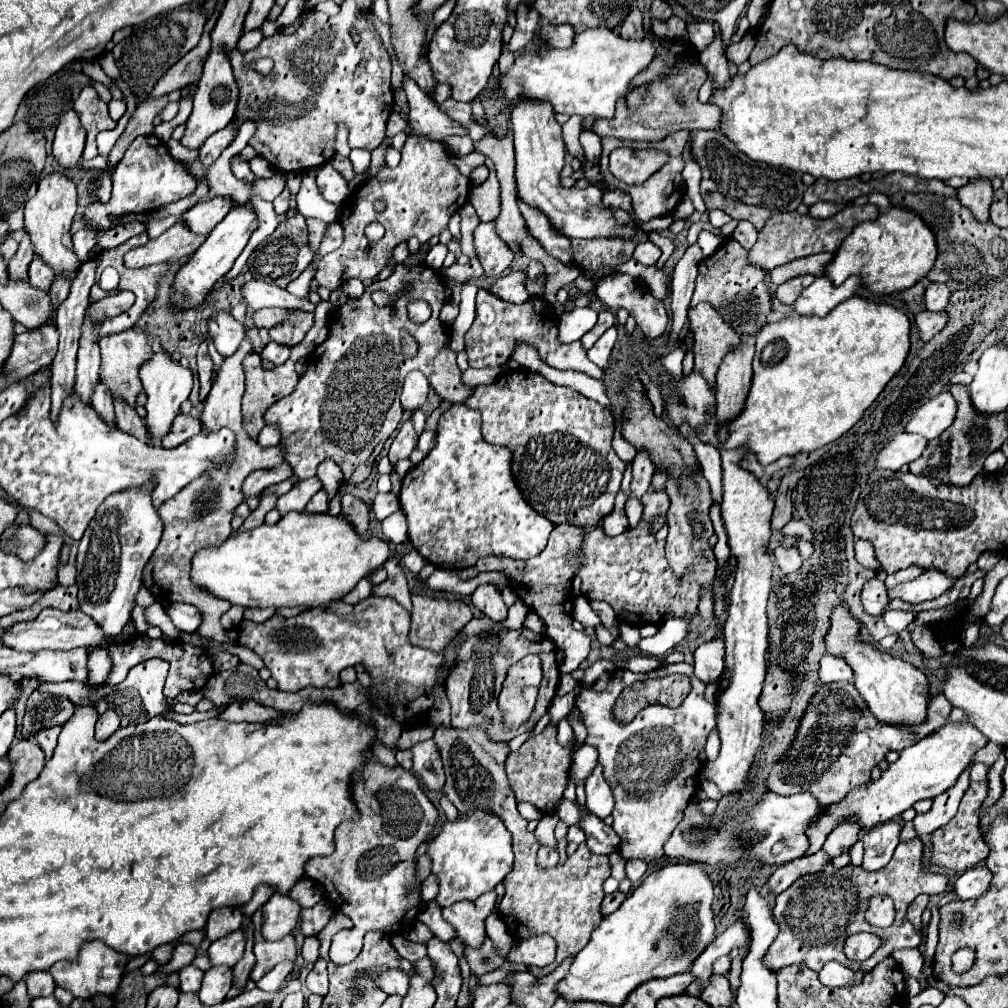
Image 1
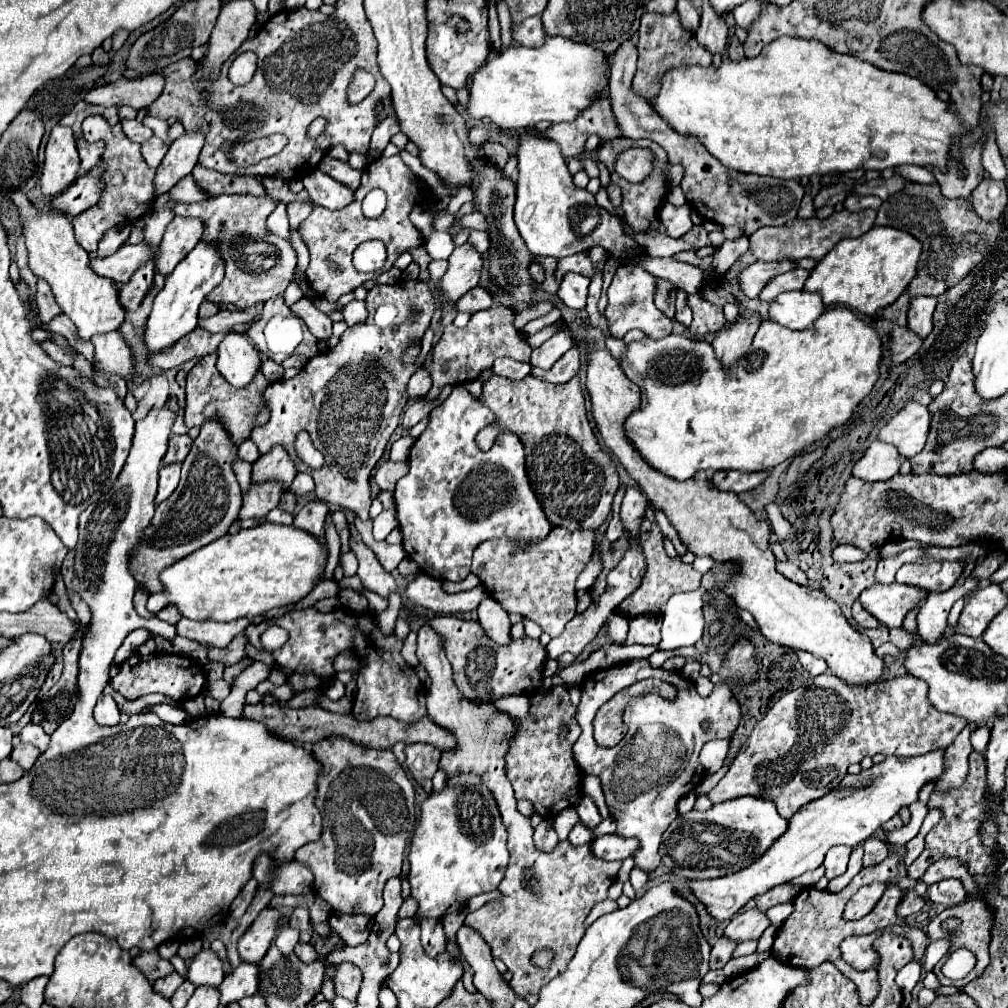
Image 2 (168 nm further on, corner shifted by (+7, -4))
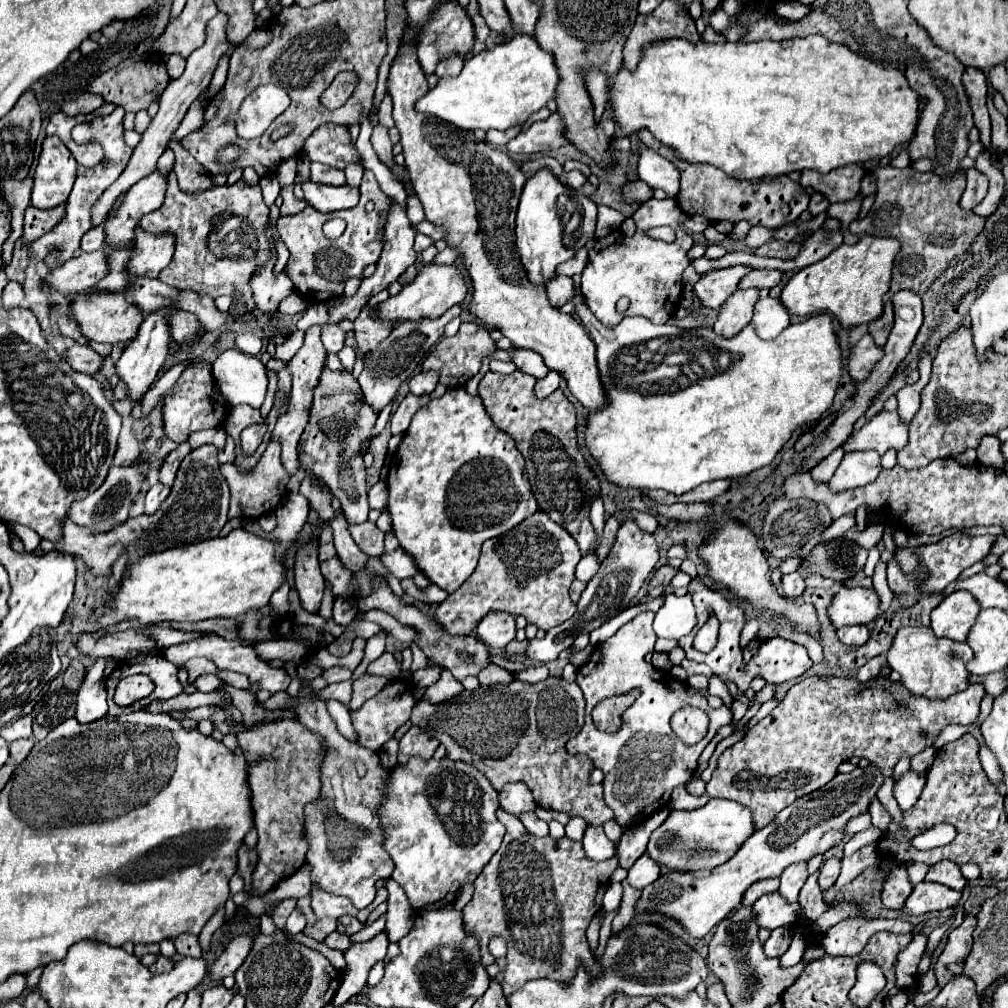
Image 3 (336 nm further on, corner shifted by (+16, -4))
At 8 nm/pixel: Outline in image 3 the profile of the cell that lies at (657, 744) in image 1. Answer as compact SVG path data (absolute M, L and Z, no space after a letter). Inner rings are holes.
M652 611L638 613L632 621L622 625L612 637L600 643L586 665L578 667L576 683L582 687L586 697L586 723L580 729L580 733L572 737L566 745L568 753L584 753L594 761L594 767L604 771L604 801L608 803L608 807L612 807L616 815L614 819L622 827L638 825L646 821L654 811L668 807L672 791L678 785L684 785L694 775L698 757L704 751L704 747L712 741L720 727L732 721L732 711L726 705L710 709L704 695L690 695L686 691L686 683L668 677L668 673L658 671L656 667L644 661L644 655L653 652L658 639L652 629L652 621ZM632 689L640 689L640 697L624 713L622 727L616 733L598 731L590 717L594 705L608 697L624 695ZM688 705L706 709L710 717L708 735L692 747L684 745L670 727L670 717L678 709Z

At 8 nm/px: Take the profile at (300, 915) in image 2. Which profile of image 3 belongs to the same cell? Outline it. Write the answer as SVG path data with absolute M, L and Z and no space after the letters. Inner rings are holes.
M284 899L284 901L280 901L280 903L274 907L274 911L272 911L272 921L274 921L274 925L276 925L278 929L284 929L286 919L288 919L288 915L294 911L294 907L296 907L296 899Z

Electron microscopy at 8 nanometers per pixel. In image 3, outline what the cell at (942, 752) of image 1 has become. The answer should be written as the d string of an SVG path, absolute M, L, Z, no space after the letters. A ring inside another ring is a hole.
M856 767L854 771L842 775L838 773L830 783L816 789L810 795L800 797L796 803L782 809L776 819L760 831L754 831L744 845L736 851L732 859L710 871L666 871L654 883L642 889L636 901L636 913L662 913L668 919L678 921L692 937L702 939L716 927L728 913L740 905L744 891L766 877L780 877L782 871L800 861L808 861L818 853L826 853L836 845L844 833L844 825L858 813L864 813L870 799L882 783L880 771L876 767Z

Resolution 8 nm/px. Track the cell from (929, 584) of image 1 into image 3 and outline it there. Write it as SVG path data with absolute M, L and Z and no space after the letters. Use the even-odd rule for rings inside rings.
M840 587L828 605L828 617L834 629L842 625L868 625L876 619L880 599L866 587Z

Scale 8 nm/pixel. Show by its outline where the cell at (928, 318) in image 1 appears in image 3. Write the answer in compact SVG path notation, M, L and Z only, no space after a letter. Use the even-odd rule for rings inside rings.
M864 335L856 345L852 345L848 355L848 375L852 377L852 381L864 381L868 377L868 371L872 371L872 367L880 361L880 355L882 349L872 343L870 335Z

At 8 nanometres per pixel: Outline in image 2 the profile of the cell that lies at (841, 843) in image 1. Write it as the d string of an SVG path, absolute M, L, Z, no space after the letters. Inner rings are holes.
M837 845L837 847L831 847L825 855L825 861L823 861L823 867L825 867L825 877L827 879L833 879L837 875L843 875L845 869L847 869L847 861L849 861L849 855L851 855L851 849L847 845Z

